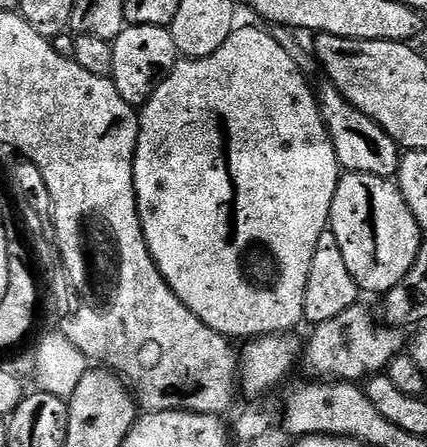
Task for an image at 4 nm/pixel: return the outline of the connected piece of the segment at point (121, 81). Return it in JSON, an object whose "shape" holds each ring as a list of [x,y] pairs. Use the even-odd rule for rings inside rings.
{"shape":[[[134,24],[125,27],[124,32],[118,34],[118,38],[112,41],[112,49],[114,66],[110,79],[114,82],[118,94],[122,94],[124,101],[133,106],[143,106],[178,62],[178,53],[171,31],[158,26]]]}

